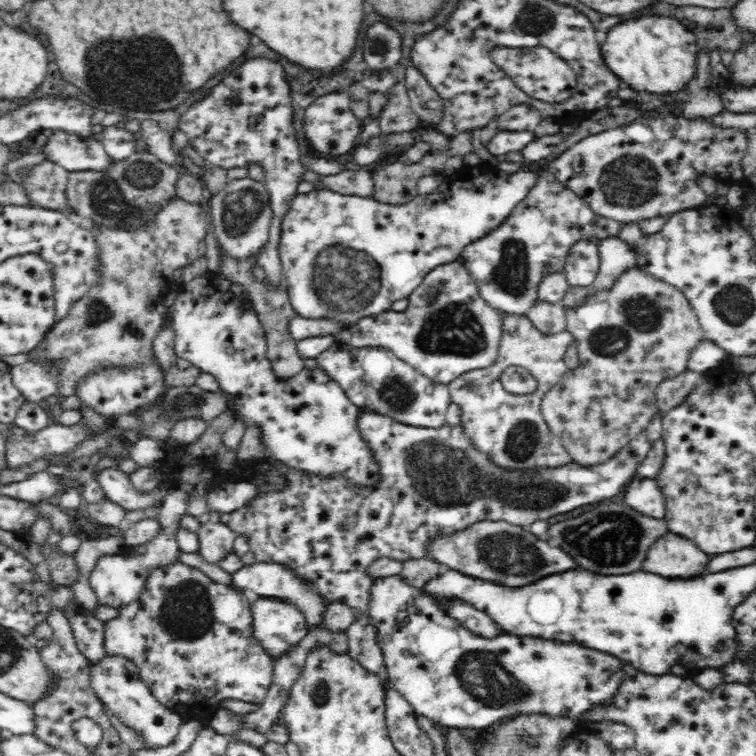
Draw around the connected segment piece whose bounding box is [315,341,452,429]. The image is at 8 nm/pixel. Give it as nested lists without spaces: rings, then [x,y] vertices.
[[[338,341],[315,359],[357,407],[391,415],[393,419],[410,426],[433,429],[444,426],[444,412],[452,403],[448,386],[424,378],[423,374],[400,360],[392,351],[385,348],[353,348]]]

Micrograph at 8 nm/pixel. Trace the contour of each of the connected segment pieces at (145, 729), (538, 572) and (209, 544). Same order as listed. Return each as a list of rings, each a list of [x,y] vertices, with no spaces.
[[[108,655],[102,658],[100,662],[91,665],[91,684],[92,690],[96,691],[96,695],[108,710],[116,715],[124,726],[132,728],[147,748],[174,746],[182,718],[176,710],[168,709],[154,697],[132,661],[121,656]]]
[[[480,521],[468,526],[467,529],[458,530],[449,537],[440,538],[431,546],[431,553],[428,558],[436,560],[438,563],[446,566],[449,570],[468,574],[474,578],[484,578],[484,581],[494,582],[495,584],[507,587],[526,586],[532,584],[548,574],[558,574],[560,570],[572,570],[574,562],[572,558],[568,558],[568,554],[564,554],[558,548],[552,548],[545,540],[538,540],[534,534],[526,532],[528,528],[522,530],[521,526],[512,525],[506,521]]]
[[[211,519],[198,528],[200,549],[198,554],[207,563],[219,564],[220,560],[233,553],[234,541],[237,535],[223,522]]]

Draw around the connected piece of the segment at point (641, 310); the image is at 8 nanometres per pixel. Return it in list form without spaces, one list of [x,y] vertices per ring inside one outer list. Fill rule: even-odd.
[[[631,268],[623,272],[612,288],[608,290],[599,290],[593,296],[586,297],[584,302],[576,305],[574,308],[564,310],[566,319],[566,331],[571,331],[572,337],[575,339],[575,346],[578,349],[578,359],[580,366],[571,369],[563,375],[563,377],[549,390],[541,402],[541,413],[544,420],[550,427],[552,434],[557,435],[562,440],[562,445],[571,454],[575,461],[580,462],[582,466],[594,466],[596,463],[603,463],[605,459],[612,458],[621,447],[626,446],[636,435],[647,428],[652,418],[661,416],[662,412],[656,406],[656,389],[657,386],[667,378],[676,376],[687,369],[687,362],[692,349],[696,347],[704,339],[704,331],[700,326],[700,321],[696,318],[696,312],[692,310],[692,306],[688,304],[688,300],[684,298],[684,294],[680,290],[676,290],[674,286],[668,286],[666,282],[660,282],[654,277],[648,276],[643,270]]]

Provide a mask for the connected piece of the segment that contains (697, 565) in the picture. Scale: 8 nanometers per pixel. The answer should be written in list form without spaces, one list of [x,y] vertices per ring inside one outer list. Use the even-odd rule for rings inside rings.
[[[667,533],[647,554],[641,570],[651,571],[668,579],[694,579],[709,574],[711,556],[682,535]]]

